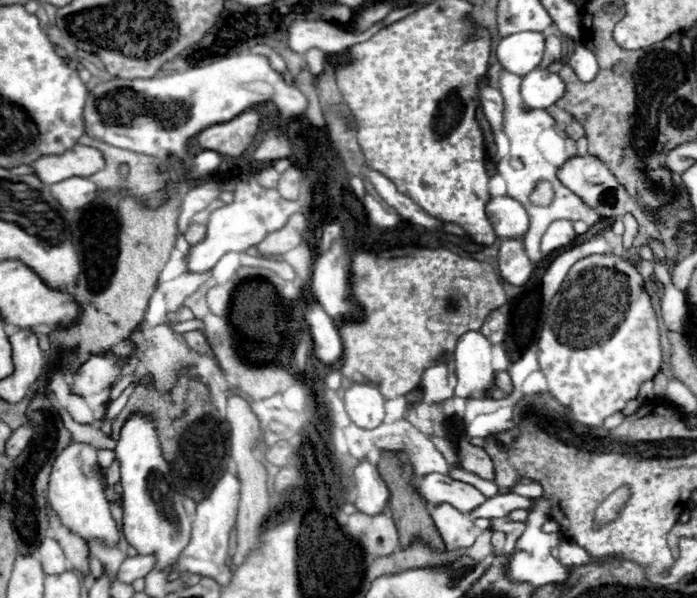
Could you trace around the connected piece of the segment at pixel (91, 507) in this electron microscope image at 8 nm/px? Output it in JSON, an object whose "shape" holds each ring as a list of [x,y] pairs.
{"shape":[[[72,442],[68,448],[64,448],[52,466],[46,494],[60,522],[68,526],[72,532],[76,532],[84,540],[98,538],[108,546],[114,546],[118,542],[120,532],[118,532],[116,522],[110,516],[110,502],[104,496],[94,446]]]}

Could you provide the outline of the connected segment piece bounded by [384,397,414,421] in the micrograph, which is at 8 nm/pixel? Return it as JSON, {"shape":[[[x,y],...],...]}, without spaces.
{"shape":[[[384,397],[384,418],[385,416],[395,416],[396,420],[408,420],[406,418],[406,410],[408,410],[408,406],[414,405],[405,405],[402,407],[400,404],[395,402],[395,398],[386,399]]]}

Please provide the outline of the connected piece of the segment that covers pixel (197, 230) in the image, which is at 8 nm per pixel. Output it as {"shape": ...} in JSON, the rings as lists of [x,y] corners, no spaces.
{"shape":[[[190,224],[184,236],[186,236],[188,244],[196,244],[196,242],[200,242],[204,238],[204,234],[206,234],[206,226],[202,226],[202,224]]]}

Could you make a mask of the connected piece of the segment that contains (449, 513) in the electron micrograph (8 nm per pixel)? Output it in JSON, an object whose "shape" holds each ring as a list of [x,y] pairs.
{"shape":[[[450,504],[434,506],[432,520],[448,548],[468,548],[478,536],[472,516],[458,512]]]}

